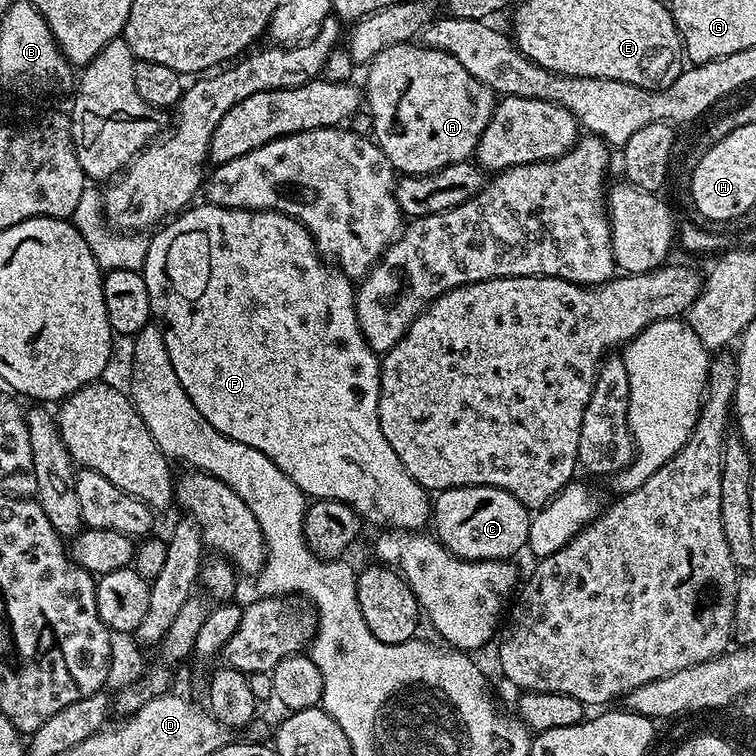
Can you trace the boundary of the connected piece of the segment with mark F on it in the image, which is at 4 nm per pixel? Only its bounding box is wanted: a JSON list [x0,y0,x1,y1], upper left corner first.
[142,203,432,530]

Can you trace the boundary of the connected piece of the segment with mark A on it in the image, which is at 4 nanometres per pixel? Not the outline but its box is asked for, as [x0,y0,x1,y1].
[362,42,497,174]

